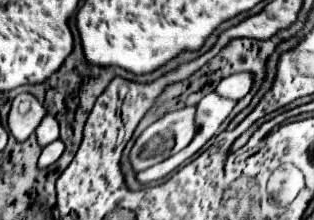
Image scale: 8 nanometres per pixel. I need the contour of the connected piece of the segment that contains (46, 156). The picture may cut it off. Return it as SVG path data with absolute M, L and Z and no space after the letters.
M55 140L55 142L51 142L49 146L45 146L43 148L43 152L41 152L41 156L39 156L39 170L45 170L45 168L49 168L51 164L55 164L57 160L59 160L59 156L63 154L63 150L65 150L65 146L63 146L63 142L61 140Z

